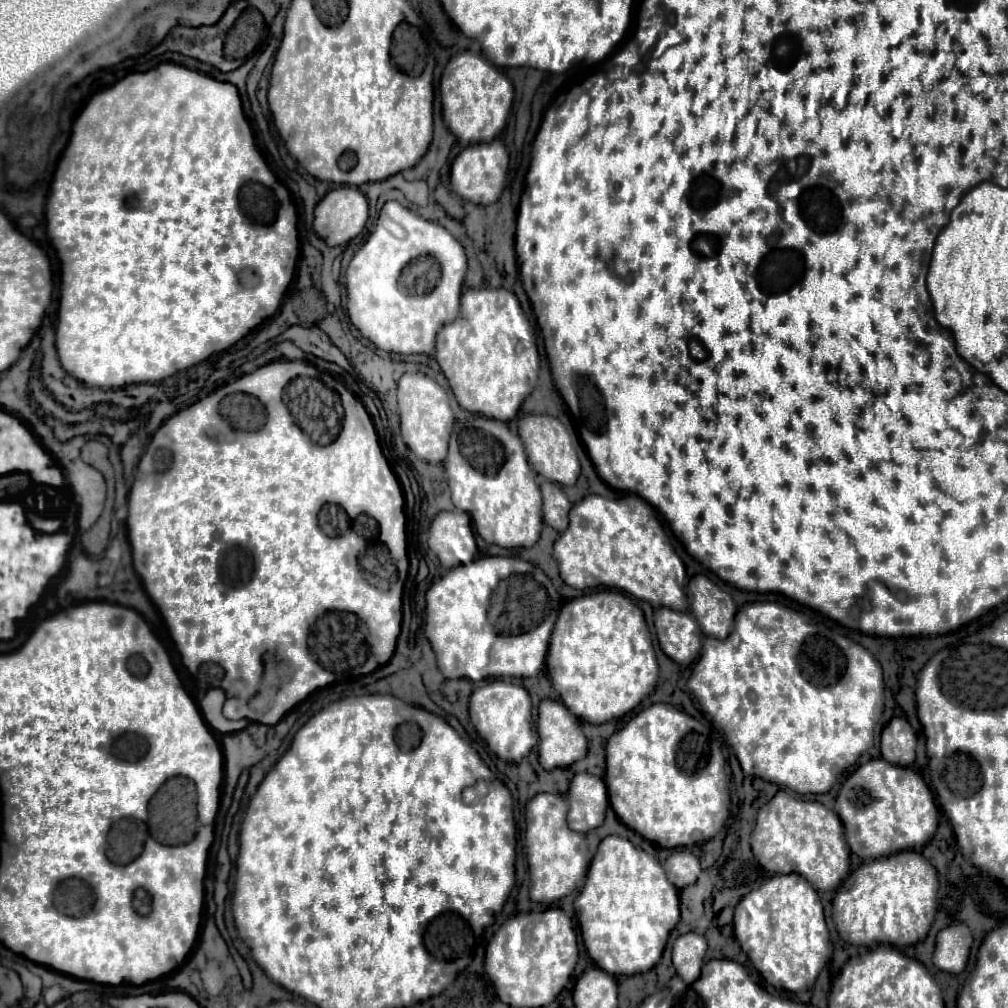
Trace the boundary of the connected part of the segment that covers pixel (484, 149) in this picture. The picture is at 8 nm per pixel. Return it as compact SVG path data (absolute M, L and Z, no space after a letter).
M501 140L487 144L473 144L465 148L451 164L451 190L473 204L493 204L499 200L509 168L509 154Z

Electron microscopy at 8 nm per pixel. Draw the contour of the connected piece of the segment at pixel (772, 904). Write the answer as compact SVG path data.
M797 874L773 876L743 896L735 908L733 932L753 966L777 990L809 990L832 956L821 900L813 886Z

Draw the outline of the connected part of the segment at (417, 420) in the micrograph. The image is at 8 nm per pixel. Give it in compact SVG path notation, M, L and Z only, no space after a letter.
M403 374L397 388L397 402L401 416L401 434L409 450L429 464L443 462L453 428L453 410L449 406L447 392L425 374Z

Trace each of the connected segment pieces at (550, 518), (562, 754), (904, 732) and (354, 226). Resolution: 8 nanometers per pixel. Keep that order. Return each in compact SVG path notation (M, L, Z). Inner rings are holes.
M543 482L541 484L541 496L543 496L543 520L557 532L563 532L569 524L567 514L571 508L571 502L563 494L559 484L553 482Z
M549 698L541 700L537 732L539 732L539 762L545 770L567 768L573 762L581 760L587 752L587 738L581 730L581 722L577 724L577 716L573 716L573 712L569 712L565 704L561 704L561 700L549 700Z
M893 718L881 734L881 756L895 766L909 766L915 760L917 738L903 718Z
M341 186L327 192L317 204L313 228L329 246L341 246L365 228L367 218L367 198L357 188Z

